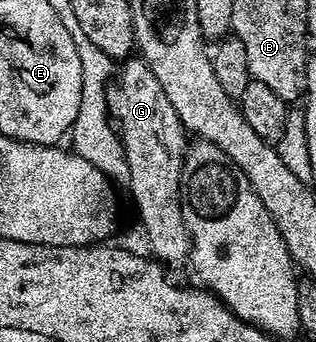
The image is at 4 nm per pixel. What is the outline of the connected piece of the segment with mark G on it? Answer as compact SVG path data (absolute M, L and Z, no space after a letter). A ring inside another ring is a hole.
M128 59L119 66L108 86L108 111L124 145L128 164L126 188L136 200L140 221L148 232L151 256L165 266L180 265L192 255L192 240L186 231L180 206L180 176L184 166L186 130L178 119L162 83L154 79L154 71L142 59Z

